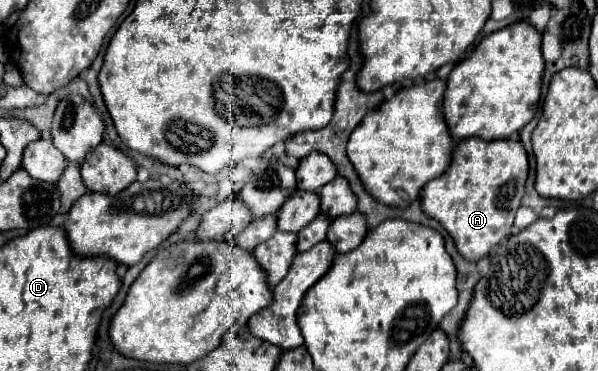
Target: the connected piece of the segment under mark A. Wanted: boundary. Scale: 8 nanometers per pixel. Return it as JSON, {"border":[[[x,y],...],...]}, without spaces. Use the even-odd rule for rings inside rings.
{"border":[[[466,138],[458,142],[450,168],[440,176],[428,182],[424,186],[422,194],[422,210],[440,220],[444,228],[450,232],[450,236],[456,242],[458,252],[466,260],[480,260],[490,252],[492,246],[496,246],[502,238],[508,238],[512,234],[514,216],[520,208],[520,200],[524,196],[524,186],[528,180],[528,154],[520,140],[482,140],[482,138]]]}

